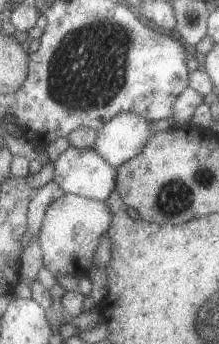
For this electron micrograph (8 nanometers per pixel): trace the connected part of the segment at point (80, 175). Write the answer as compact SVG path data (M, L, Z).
M73 146L61 153L54 162L53 180L67 194L106 202L117 190L119 169L93 149Z

